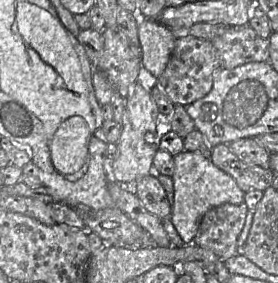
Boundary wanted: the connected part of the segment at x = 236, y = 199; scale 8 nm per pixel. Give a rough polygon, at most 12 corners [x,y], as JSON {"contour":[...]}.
{"contour":[[174,156],[170,220],[193,243],[212,207],[244,202],[245,192],[209,158]]}

